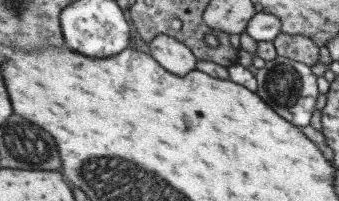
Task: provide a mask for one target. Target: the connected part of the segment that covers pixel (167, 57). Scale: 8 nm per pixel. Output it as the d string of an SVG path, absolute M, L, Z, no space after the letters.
M164 34L155 35L148 41L150 57L171 75L182 77L195 69L194 54L177 39Z

